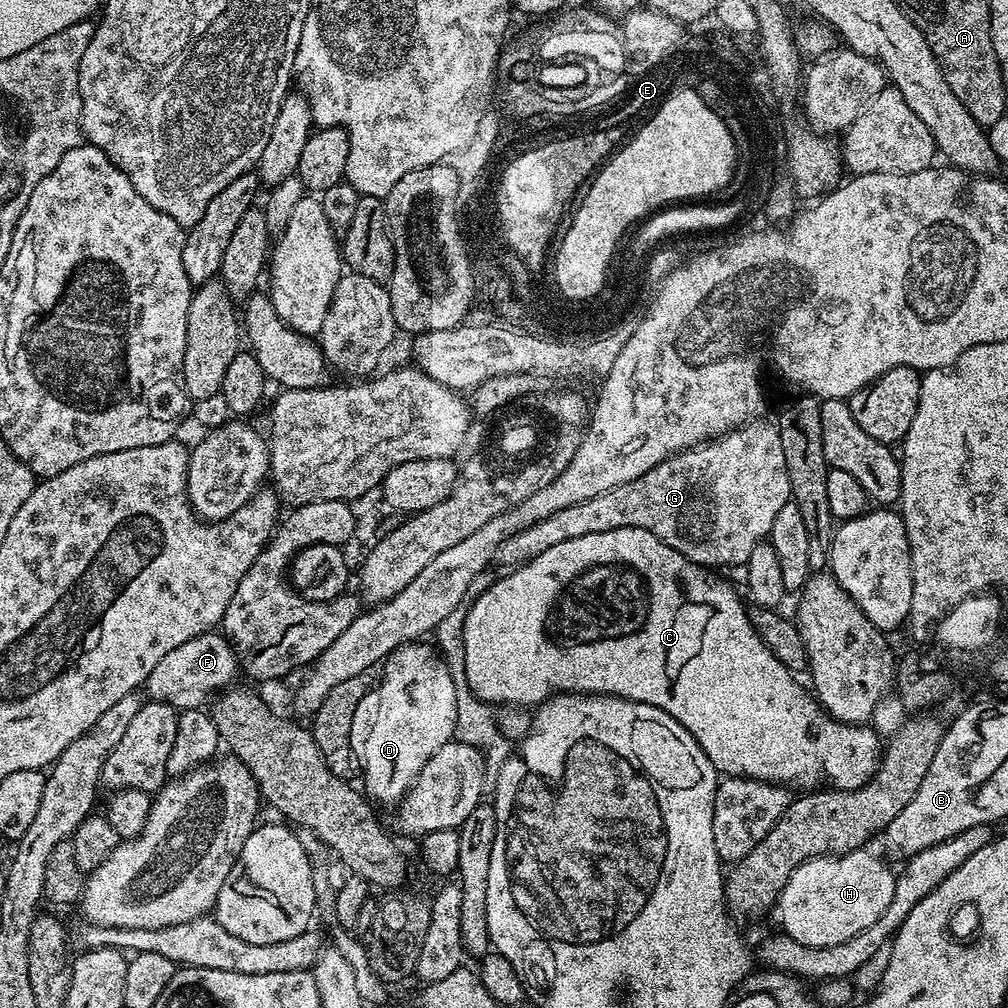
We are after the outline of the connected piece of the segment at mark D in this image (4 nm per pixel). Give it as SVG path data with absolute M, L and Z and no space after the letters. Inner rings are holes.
M412 646L392 651L382 661L384 673L376 688L376 709L372 712L372 725L364 740L360 734L352 737L352 750L364 759L364 784L369 797L397 801L411 788L426 762L455 734L454 681L444 658L435 647L421 654L420 660Z

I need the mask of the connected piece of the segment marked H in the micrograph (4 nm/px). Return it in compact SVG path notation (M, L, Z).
M868 850L845 856L822 856L799 864L780 892L778 913L782 932L810 947L837 946L873 926L894 896L897 877Z

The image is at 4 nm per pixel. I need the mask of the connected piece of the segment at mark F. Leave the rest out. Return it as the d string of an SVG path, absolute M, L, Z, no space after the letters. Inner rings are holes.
M213 630L178 646L178 650L170 650L170 654L150 670L142 688L148 691L149 701L183 710L201 707L205 703L203 695L206 692L231 685L236 680L235 676L238 676L238 665L232 647L219 631Z

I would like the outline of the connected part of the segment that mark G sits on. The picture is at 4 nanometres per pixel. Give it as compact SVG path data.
M760 423L746 424L727 436L663 460L646 474L634 478L634 482L618 486L620 492L606 490L606 494L598 494L600 500L596 499L596 504L588 502L588 508L575 504L550 514L550 518L540 521L544 529L538 532L539 547L549 548L570 538L582 538L582 534L644 524L642 530L650 530L650 534L666 542L666 546L670 546L676 555L685 556L695 564L703 564L709 570L719 569L719 564L746 564L755 544L771 533L774 518L778 518L778 510L782 510L782 506L792 500L790 478L786 474L786 458L782 455L780 429Z

